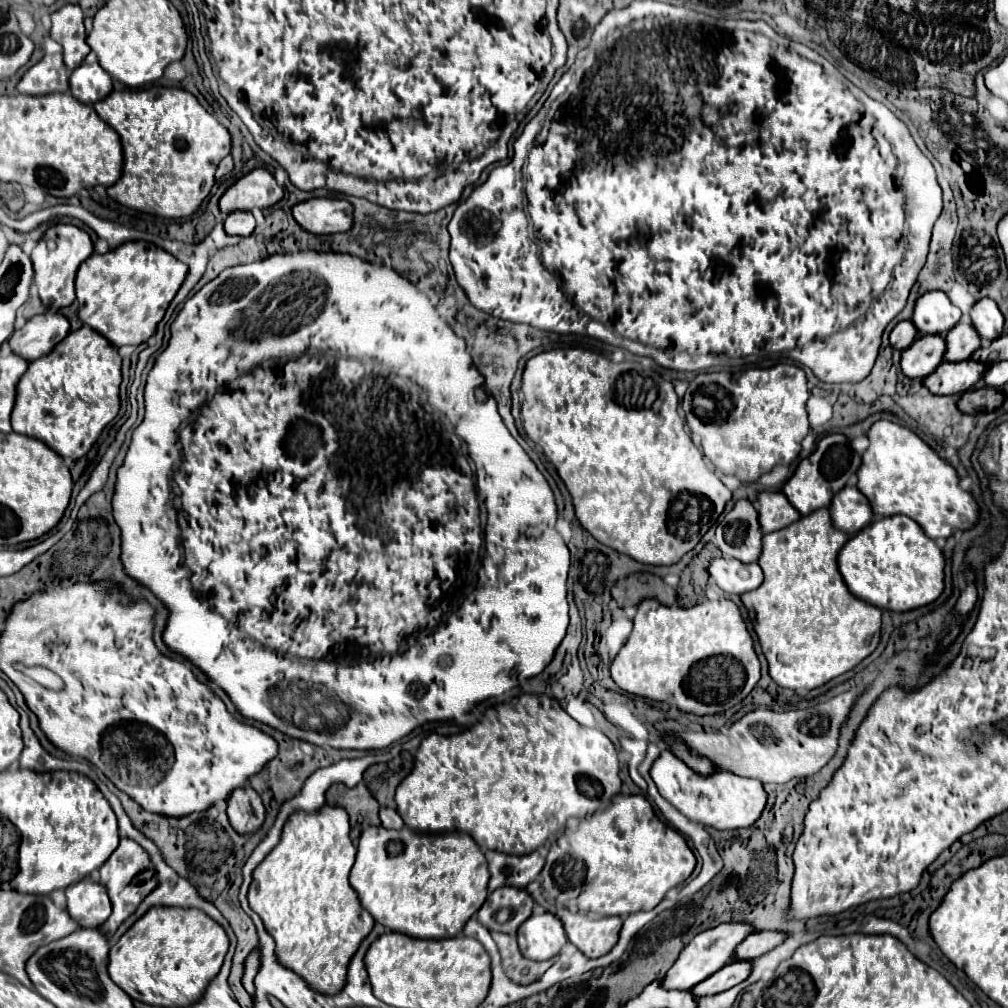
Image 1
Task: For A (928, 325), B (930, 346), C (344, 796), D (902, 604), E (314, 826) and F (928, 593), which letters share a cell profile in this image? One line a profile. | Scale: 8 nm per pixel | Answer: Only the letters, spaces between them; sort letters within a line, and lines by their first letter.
A
B
C
D F
E

